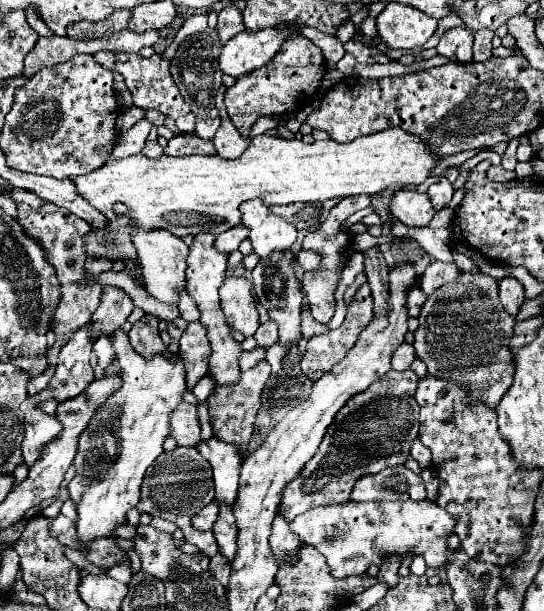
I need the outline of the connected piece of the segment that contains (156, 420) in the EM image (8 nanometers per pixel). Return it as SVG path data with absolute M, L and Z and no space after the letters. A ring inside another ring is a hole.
M123 330L113 332L113 350L117 354L117 362L121 368L121 380L123 386L117 394L109 396L107 402L97 410L91 424L79 438L79 450L75 456L75 478L69 482L71 500L77 504L79 520L77 520L77 534L81 544L85 546L91 538L111 536L115 526L125 522L125 514L129 508L133 508L139 502L139 486L143 482L145 470L153 464L153 460L163 452L163 440L169 436L169 418L175 406L181 402L181 394L187 392L185 386L185 368L181 358L167 360L163 356L155 356L151 360L139 356Z

